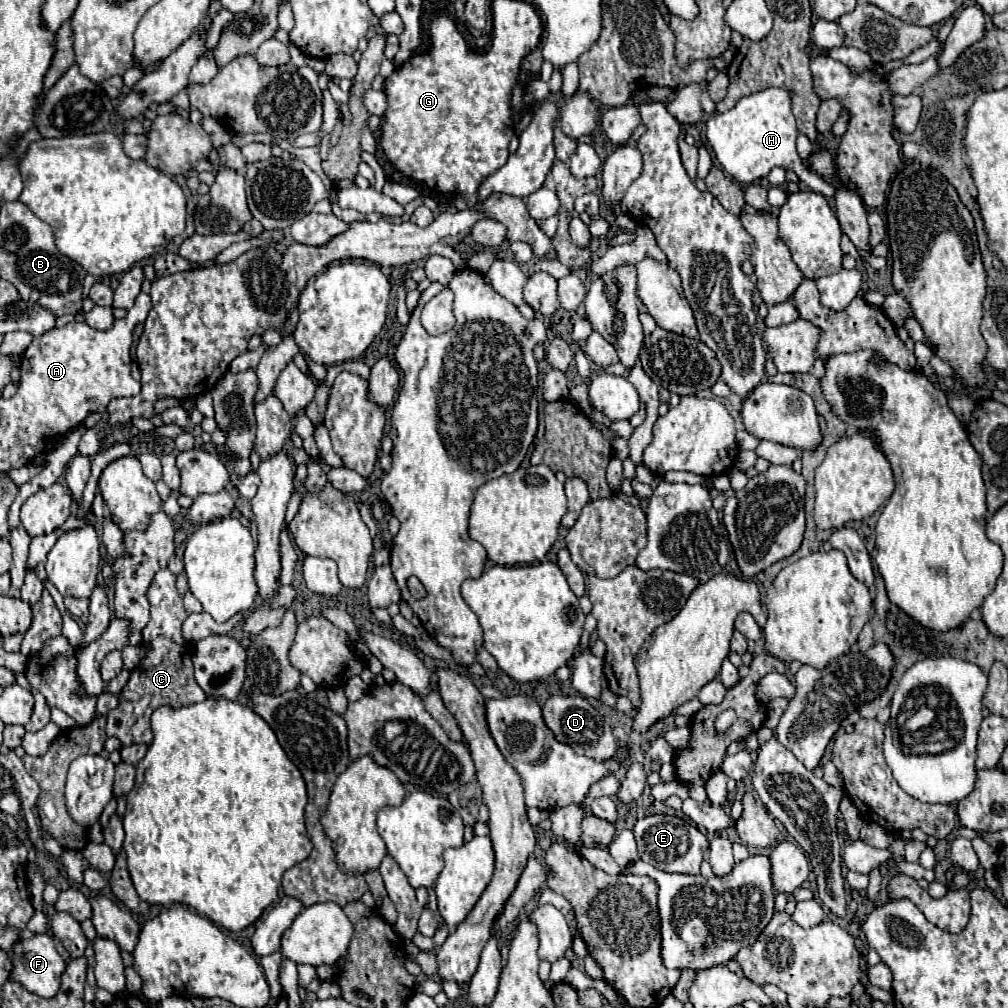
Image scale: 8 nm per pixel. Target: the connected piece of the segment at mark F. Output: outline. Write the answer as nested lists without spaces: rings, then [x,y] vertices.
[[[47,933],[23,937],[11,949],[13,971],[11,979],[19,981],[31,993],[53,997],[59,989],[59,977],[65,971],[65,961],[55,949],[55,941]]]

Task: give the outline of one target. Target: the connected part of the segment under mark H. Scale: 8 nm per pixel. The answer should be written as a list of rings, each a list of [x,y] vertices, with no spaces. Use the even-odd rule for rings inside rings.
[[[765,89],[753,95],[747,95],[737,101],[733,109],[727,113],[715,113],[707,119],[705,123],[705,137],[709,147],[715,153],[717,163],[727,171],[733,179],[737,179],[743,185],[751,185],[763,177],[769,175],[773,167],[783,167],[791,169],[799,175],[801,183],[805,183],[811,191],[825,195],[831,199],[835,195],[835,185],[827,183],[823,177],[811,173],[809,169],[803,167],[795,141],[797,141],[797,127],[795,127],[795,117],[791,113],[791,97],[785,89]]]

